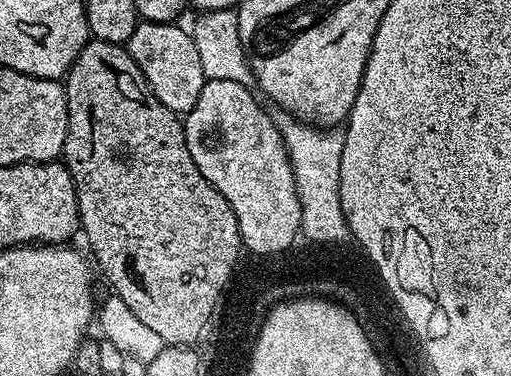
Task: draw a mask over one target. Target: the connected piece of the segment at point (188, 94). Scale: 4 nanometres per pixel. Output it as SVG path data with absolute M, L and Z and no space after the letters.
M140 21L133 28L133 36L129 36L125 49L129 56L133 56L137 68L141 68L153 96L157 96L165 108L186 116L193 104L197 104L197 96L201 96L205 81L194 37L175 22Z

